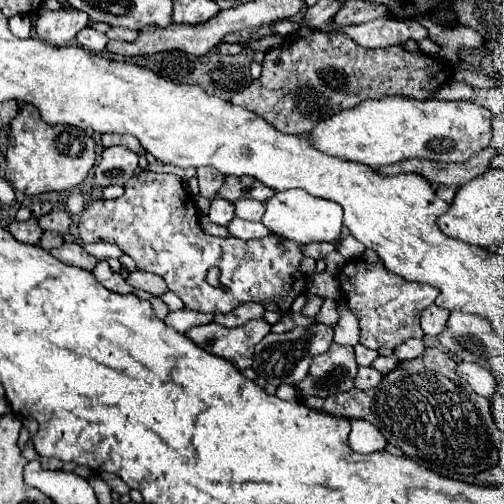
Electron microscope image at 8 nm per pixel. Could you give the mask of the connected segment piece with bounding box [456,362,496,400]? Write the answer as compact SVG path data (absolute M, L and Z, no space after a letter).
M460 362L456 372L472 386L474 392L478 392L480 396L484 396L488 400L494 398L494 394L496 394L496 380L494 380L494 376L486 368L482 368L478 364L470 364L470 362Z

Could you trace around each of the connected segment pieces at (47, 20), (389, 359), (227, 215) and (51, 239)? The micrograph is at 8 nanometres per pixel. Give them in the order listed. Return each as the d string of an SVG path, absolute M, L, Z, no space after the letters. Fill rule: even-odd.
M46 8L38 10L36 32L44 42L50 42L56 46L66 46L86 26L88 26L88 14L84 14L84 12L78 12L72 8L56 10L56 12L50 12Z
M392 354L392 356L378 356L374 362L372 362L372 368L376 368L382 376L386 376L388 372L392 372L394 368L398 366L398 358Z
M214 198L212 206L210 206L210 212L208 212L208 218L214 224L228 226L230 220L234 218L234 204L228 202L228 200L224 200L224 198Z
M44 232L42 240L40 240L40 246L42 246L44 250L52 250L52 248L62 246L62 244L64 244L64 236L58 234L58 232Z

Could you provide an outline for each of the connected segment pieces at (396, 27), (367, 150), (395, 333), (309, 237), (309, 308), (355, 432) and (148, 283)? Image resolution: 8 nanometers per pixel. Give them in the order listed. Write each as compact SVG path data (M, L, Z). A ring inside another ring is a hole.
M394 18L370 20L366 24L344 26L340 30L348 34L362 48L402 46L406 40L420 42L428 36L428 30L420 26L416 20L394 20Z
M386 96L380 100L364 100L356 108L336 112L336 116L320 120L310 132L316 150L366 164L370 168L402 162L408 158L424 158L436 162L466 162L472 154L490 144L492 112L474 102L444 100L408 100L402 96Z
M350 260L338 272L338 280L350 310L358 316L362 346L372 350L386 346L394 350L396 346L400 346L410 338L420 338L420 340L424 338L424 332L420 328L420 314L438 296L436 288L428 284L408 282L402 276L386 270L380 260L374 264L366 260L356 260L356 262Z
M286 190L286 192L276 192L268 202L266 202L266 214L262 218L262 224L276 232L282 238L296 240L300 244L310 244L310 242L334 242L340 238L340 228L342 228L342 208L336 202L324 200L324 198L314 198L302 190Z
M306 294L306 298L308 298L308 302L306 302L306 306L302 308L302 314L314 318L314 316L318 314L320 306L322 306L322 298L318 298L318 296L314 296L314 294Z
M350 420L350 424L352 424L350 446L354 448L354 452L370 454L370 452L378 452L386 448L384 436L372 424L364 420Z
M134 270L134 272L126 278L126 282L128 282L132 288L150 292L152 296L162 296L162 294L168 290L168 286L164 284L164 280L162 280L160 276L150 274L150 272L142 272L142 270Z

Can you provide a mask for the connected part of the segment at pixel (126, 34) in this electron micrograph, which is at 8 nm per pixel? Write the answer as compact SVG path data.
M110 28L110 30L106 32L106 36L108 36L110 40L132 42L132 40L138 36L138 32L134 32L134 30L126 30L126 28Z

